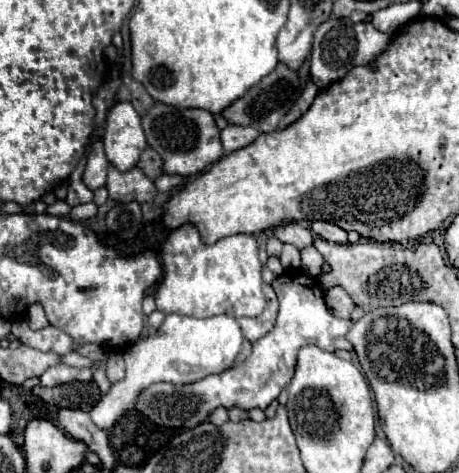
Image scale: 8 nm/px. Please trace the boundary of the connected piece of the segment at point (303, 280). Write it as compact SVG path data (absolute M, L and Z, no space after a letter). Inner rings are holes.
M285 272L271 286L279 298L277 322L269 334L265 334L253 344L253 354L245 362L193 384L183 386L175 386L169 382L151 384L149 388L139 392L135 410L155 426L185 430L191 430L207 422L209 414L221 406L227 410L233 406L241 410L253 408L265 410L279 396L279 392L291 382L295 374L299 348L319 346L327 352L335 352L341 348L353 350L353 346L345 340L345 334L349 332L353 322L335 318L331 314L331 310L325 304L323 290L313 278L305 276L303 272Z

